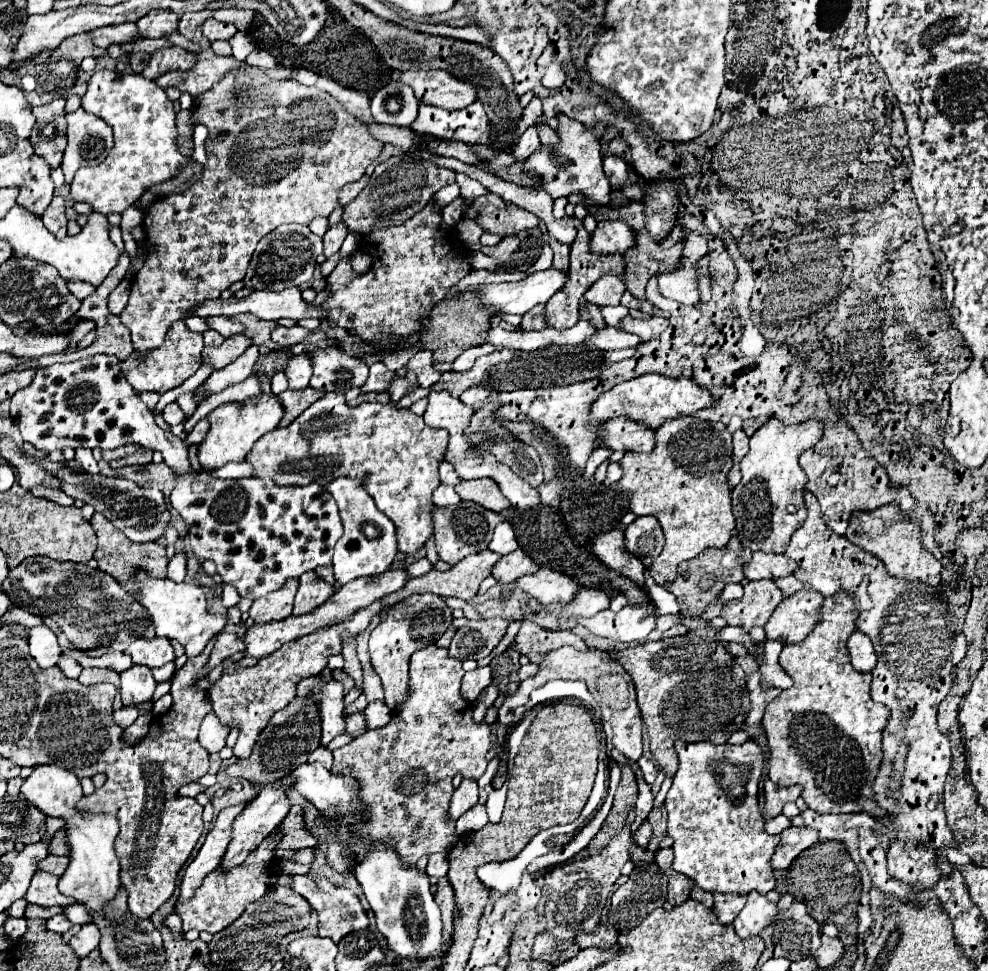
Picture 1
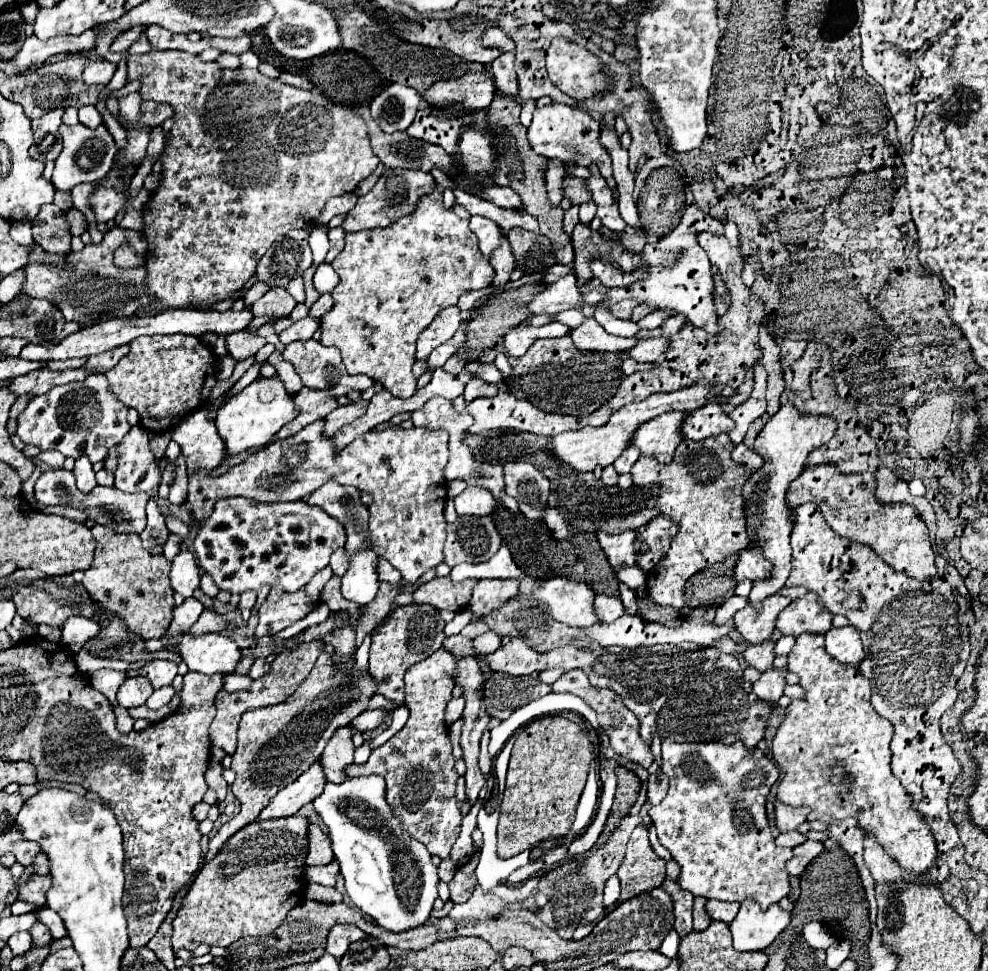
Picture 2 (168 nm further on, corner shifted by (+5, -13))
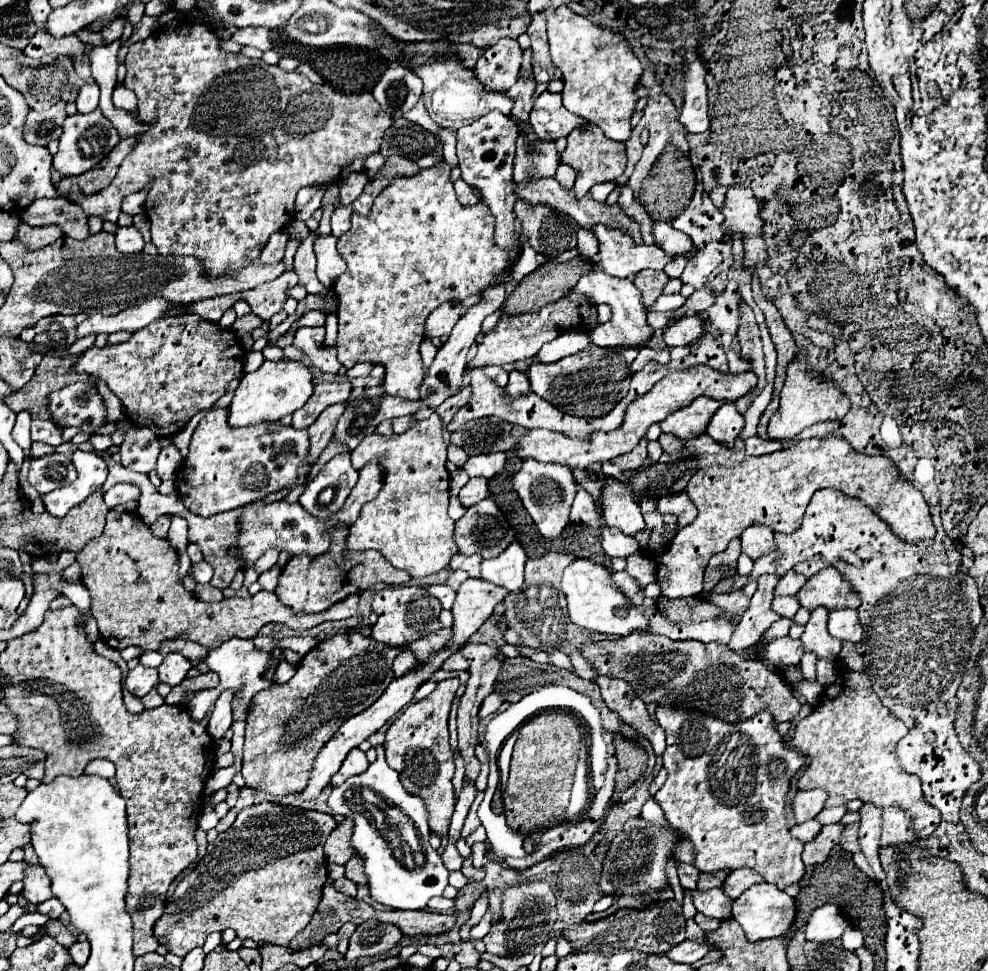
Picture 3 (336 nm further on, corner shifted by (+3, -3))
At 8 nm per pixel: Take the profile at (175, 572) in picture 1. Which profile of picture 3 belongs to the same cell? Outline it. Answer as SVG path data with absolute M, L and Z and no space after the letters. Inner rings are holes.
M199 561L199 563L191 563L191 577L195 583L209 583L213 575L213 569L209 567L207 561Z

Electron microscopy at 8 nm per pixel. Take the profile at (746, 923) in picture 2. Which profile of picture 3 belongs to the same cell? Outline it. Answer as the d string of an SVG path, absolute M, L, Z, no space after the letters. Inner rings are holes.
M769 883L751 885L735 901L735 905L733 905L733 917L743 927L743 931L745 931L749 941L773 939L773 937L783 935L791 927L791 923L795 919L795 901L785 891L781 891L781 889L777 889L777 887L769 885Z

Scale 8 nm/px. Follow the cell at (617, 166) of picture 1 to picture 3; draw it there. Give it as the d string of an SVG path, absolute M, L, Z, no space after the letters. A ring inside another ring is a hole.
M543 91L535 101L535 107L529 115L529 123L539 139L557 141L559 137L567 137L573 129L579 129L587 121L569 113L563 107L561 93Z

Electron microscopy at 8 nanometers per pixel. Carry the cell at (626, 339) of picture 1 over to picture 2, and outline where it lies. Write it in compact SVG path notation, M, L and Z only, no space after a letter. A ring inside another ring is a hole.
M657 337L657 339L645 339L645 341L639 341L635 349L631 351L625 351L623 355L625 357L631 357L635 361L657 361L665 351L669 349L669 341L665 337Z

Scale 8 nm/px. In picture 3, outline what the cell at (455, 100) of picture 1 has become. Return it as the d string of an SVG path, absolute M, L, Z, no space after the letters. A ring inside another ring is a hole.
M501 39L479 57L473 73L485 91L507 91L519 73L521 47L513 39Z

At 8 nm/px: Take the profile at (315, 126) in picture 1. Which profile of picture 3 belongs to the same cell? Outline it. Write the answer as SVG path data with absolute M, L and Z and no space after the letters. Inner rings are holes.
M185 23L185 25L179 25L177 29L155 31L147 39L137 41L129 47L127 57L125 57L125 65L127 65L127 77L125 77L123 85L127 89L135 91L135 95L139 99L139 105L137 105L139 119L143 123L151 123L151 129L147 129L145 133L139 135L137 147L123 159L115 179L105 189L101 189L99 193L93 193L93 195L85 195L77 185L73 185L67 199L77 203L85 211L85 215L97 215L105 221L116 223L121 213L121 201L124 197L143 190L149 181L153 181L153 185L149 189L149 195L147 195L147 201L145 201L145 213L151 221L153 245L157 247L159 255L173 255L173 257L193 255L195 259L201 261L203 275L211 277L211 279L239 275L239 271L243 267L247 267L253 259L259 257L259 253L261 253L263 245L267 243L269 235L275 233L275 231L285 229L293 221L293 217L295 217L295 195L301 187L309 187L309 185L323 187L327 183L333 183L335 179L345 179L353 171L363 171L365 159L369 155L379 153L383 133L393 123L391 115L387 111L381 111L379 103L373 99L371 93L345 95L345 93L333 91L325 83L315 85L307 77L299 75L297 71L283 71L281 67L267 65L261 59L249 59L249 57L243 57L239 53L221 51L221 49L217 49L217 35L205 25Z

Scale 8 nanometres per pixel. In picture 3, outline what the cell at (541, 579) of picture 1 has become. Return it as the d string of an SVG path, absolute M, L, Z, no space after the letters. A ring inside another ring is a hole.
M575 559L565 571L561 579L561 591L567 599L567 607L571 613L571 621L597 633L607 635L629 635L631 631L647 631L647 619L643 613L617 591L611 581L611 573L597 563L587 559Z

